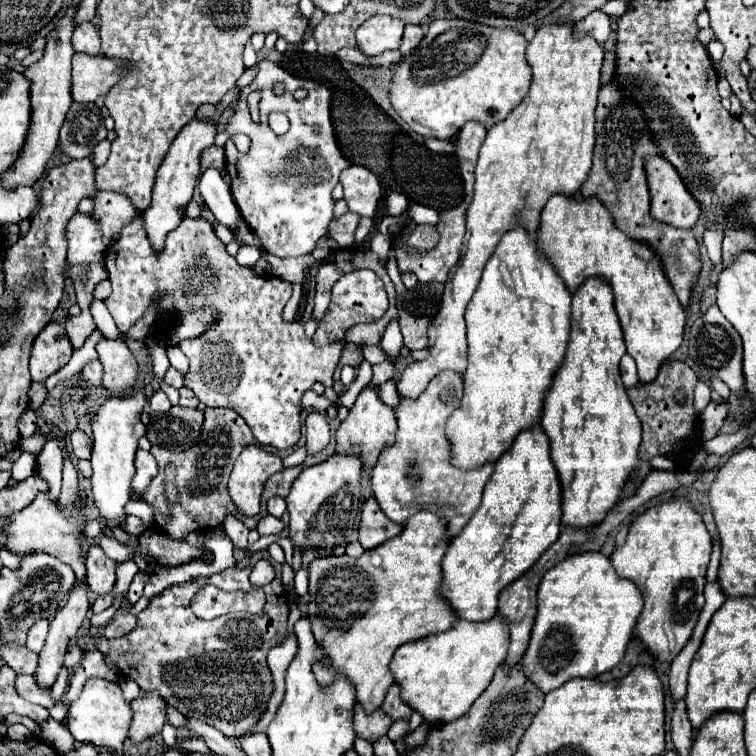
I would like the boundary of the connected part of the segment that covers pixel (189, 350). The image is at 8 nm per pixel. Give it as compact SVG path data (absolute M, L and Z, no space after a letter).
M183 219L183 223L171 231L165 239L163 259L105 259L107 275L113 285L113 293L105 299L115 325L121 331L129 331L149 307L155 307L157 329L167 331L167 315L179 317L189 311L213 307L219 311L219 321L201 333L197 339L185 339L178 347L189 359L189 373L185 375L185 387L189 387L199 401L207 407L235 409L251 427L255 439L263 445L287 449L299 441L299 413L301 395L311 389L315 381L329 387L333 383L333 371L339 363L343 341L333 341L325 347L317 347L305 335L301 321L283 323L281 313L291 297L291 283L275 275L255 275L251 267L241 267L235 257L225 251L225 243L215 235L213 225L207 219Z

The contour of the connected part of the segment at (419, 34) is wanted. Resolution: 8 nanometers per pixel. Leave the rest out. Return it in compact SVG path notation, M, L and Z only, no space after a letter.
M407 25L405 27L405 33L403 33L403 41L401 41L399 51L403 55L409 55L419 45L421 39L423 39L423 29L419 25Z

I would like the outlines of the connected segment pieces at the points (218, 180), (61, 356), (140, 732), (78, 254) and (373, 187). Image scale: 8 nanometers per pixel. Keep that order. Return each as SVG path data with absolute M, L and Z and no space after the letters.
M208 168L199 179L199 191L205 199L205 207L211 209L215 219L229 229L235 229L239 215L239 209L235 207L233 195L229 191L229 185L223 181L221 172L215 168Z
M49 323L33 341L31 349L31 379L45 381L57 369L69 363L71 359L71 343L65 329L59 323Z
M147 691L145 697L133 699L131 707L135 715L129 729L129 737L133 741L143 741L161 733L167 715L167 701L159 695L159 691Z
M75 213L67 225L67 261L77 263L99 263L105 259L107 245L101 235L101 225L89 213Z
M351 165L341 173L341 185L345 189L349 211L363 217L373 217L381 197L381 185L377 177L367 167Z

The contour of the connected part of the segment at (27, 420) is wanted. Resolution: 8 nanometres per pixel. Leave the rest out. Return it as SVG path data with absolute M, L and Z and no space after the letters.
M27 409L23 415L21 415L21 419L19 419L19 431L21 431L21 437L31 437L33 433L35 433L35 429L37 429L37 415L35 415L35 411L31 411L31 409Z

